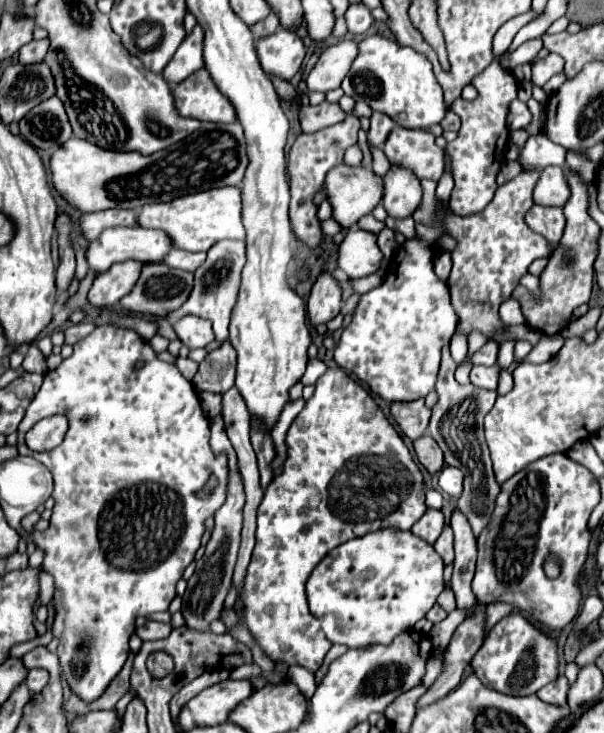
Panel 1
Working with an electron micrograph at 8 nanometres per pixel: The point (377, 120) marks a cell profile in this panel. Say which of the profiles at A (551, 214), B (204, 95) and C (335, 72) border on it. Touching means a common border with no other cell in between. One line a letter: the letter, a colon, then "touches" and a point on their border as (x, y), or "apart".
A: apart
B: apart
C: apart

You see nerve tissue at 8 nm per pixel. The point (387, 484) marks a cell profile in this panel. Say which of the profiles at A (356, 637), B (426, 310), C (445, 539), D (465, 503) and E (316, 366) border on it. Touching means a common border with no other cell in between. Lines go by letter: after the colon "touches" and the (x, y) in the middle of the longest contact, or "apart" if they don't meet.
A: touches (319, 562)
B: touches (357, 379)
C: apart
D: apart
E: touches (321, 375)

